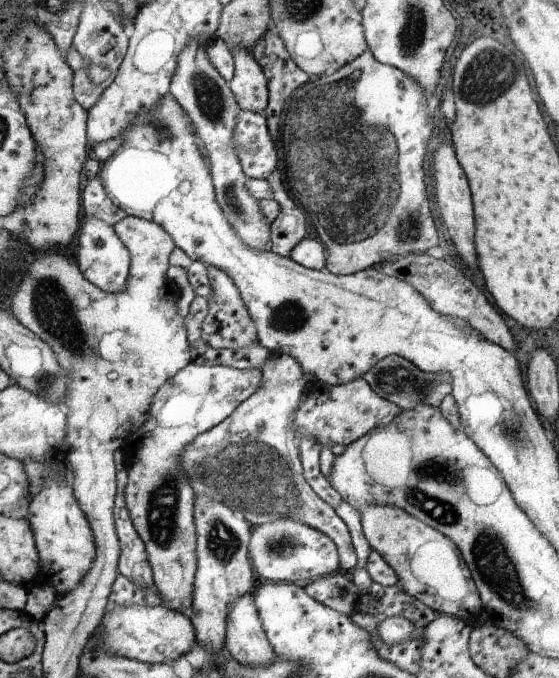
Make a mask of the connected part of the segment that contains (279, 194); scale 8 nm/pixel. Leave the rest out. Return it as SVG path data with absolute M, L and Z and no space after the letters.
M279 170L271 174L267 181L273 190L273 198L282 207L282 212L271 224L269 250L290 259L291 250L306 236L306 218L298 205L290 199Z

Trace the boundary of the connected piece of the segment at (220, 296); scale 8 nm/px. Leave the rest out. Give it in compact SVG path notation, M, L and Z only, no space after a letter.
M212 265L207 266L207 273L212 287L212 294L207 299L209 309L201 324L202 340L213 349L235 349L256 343L257 330L254 321L231 276L228 276L225 270Z

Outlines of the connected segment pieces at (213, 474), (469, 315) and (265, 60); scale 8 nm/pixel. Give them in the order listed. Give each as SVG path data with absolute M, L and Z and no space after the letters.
M275 354L270 356L263 364L263 385L251 397L248 397L230 417L225 418L219 425L214 426L206 433L199 434L196 440L188 444L184 454L179 456L182 470L190 480L190 486L196 491L197 496L206 495L216 499L228 508L237 510L242 517L247 518L253 527L269 523L281 518L292 519L304 523L316 530L323 531L340 546L339 568L352 570L356 566L356 554L352 548L350 532L338 514L332 510L332 505L323 501L303 475L302 454L294 444L295 414L304 400L308 386L314 382L292 355Z
M426 253L407 254L397 257L384 262L377 268L389 277L402 279L412 285L427 300L429 306L432 306L434 310L444 316L465 320L484 339L504 347L507 351L514 348L512 336L510 336L502 316L488 302L486 296L476 285L476 282L472 280L471 276L462 272L462 268L456 268L456 266L448 264L446 260L436 259Z
M273 30L267 34L255 47L252 48L251 54L256 58L257 62L263 69L263 73L268 78L268 86L270 87L270 100L268 101L267 108L263 110L263 114L267 117L267 125L271 130L271 137L277 140L279 144L279 128L281 125L281 114L286 104L286 100L290 98L294 89L304 84L304 80L310 76L305 73L291 57L287 47L283 43L283 39Z

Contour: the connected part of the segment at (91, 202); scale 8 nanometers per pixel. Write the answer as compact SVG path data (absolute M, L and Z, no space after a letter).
M96 176L85 183L83 190L84 212L87 218L100 219L114 227L127 214L108 198L101 179Z

